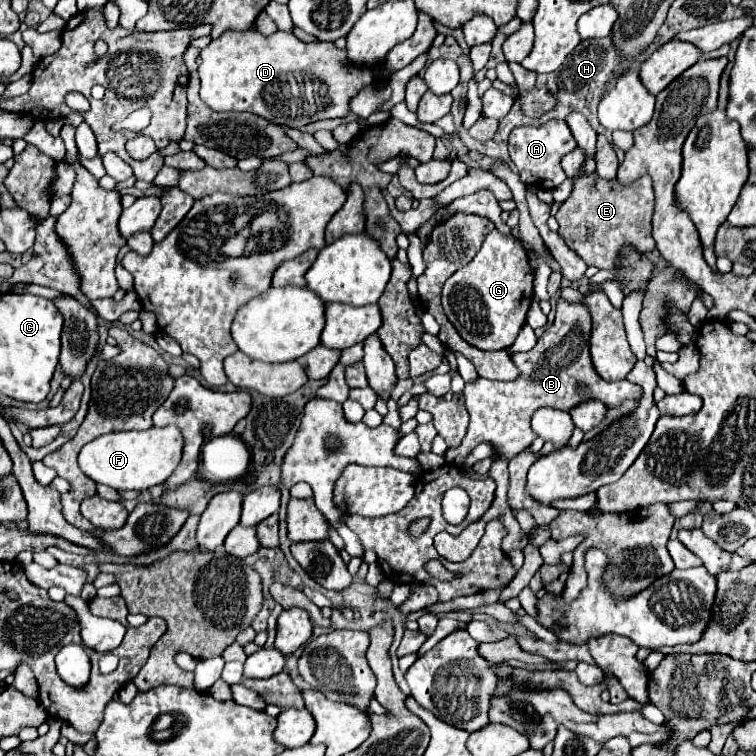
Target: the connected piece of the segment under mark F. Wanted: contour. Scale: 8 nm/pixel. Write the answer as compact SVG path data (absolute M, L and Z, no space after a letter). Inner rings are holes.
M166 426L166 428L148 428L144 432L110 432L102 434L96 440L88 442L80 454L78 454L78 464L80 470L92 478L96 484L106 484L116 490L146 490L150 486L162 484L178 466L182 456L182 434L176 426Z

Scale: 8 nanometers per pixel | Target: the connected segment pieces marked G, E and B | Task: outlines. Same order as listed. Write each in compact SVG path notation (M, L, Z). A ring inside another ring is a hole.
M492 230L486 236L486 240L484 240L480 252L474 256L474 260L446 280L446 284L442 288L442 308L448 316L448 320L458 330L458 334L468 344L472 344L480 350L502 350L502 348L512 346L514 338L518 336L520 328L524 326L526 312L528 312L532 298L534 298L532 282L534 282L534 270L528 264L528 256L526 256L524 246L516 244L512 238L500 234L498 230Z
M596 174L580 176L574 182L570 198L556 212L560 224L558 234L568 248L586 260L590 266L616 268L620 264L620 250L630 244L640 254L648 254L656 248L652 238L652 212L654 212L654 190L652 178L642 176L630 186L620 186L618 180L604 180Z
M558 300L556 308L556 320L546 332L538 338L536 346L528 352L516 352L512 354L512 362L520 370L520 376L512 382L490 382L488 378L478 378L470 382L464 388L466 394L466 408L470 412L470 424L468 434L464 436L462 444L454 450L446 452L446 462L454 466L462 466L468 454L482 442L488 442L494 450L490 476L496 482L496 496L490 506L490 510L484 514L482 520L500 520L506 526L506 538L502 540L502 550L508 554L510 550L522 550L528 544L528 536L522 532L518 520L514 518L508 502L508 462L514 458L514 454L522 452L532 444L532 430L530 430L530 418L532 414L542 408L558 408L558 410L572 410L578 406L578 402L586 402L590 399L599 399L606 406L620 406L624 400L642 398L642 388L634 386L628 380L608 382L598 378L594 372L594 366L590 362L588 352L588 338L590 338L590 312L582 304L570 304L566 300ZM586 384L588 390L578 392L576 386Z

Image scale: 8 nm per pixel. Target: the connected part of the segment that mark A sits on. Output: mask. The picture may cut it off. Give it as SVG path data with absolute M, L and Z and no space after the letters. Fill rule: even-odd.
M548 120L542 126L524 124L524 126L514 128L510 132L508 148L510 148L510 158L518 168L518 176L522 184L530 184L530 186L544 188L544 190L554 190L566 180L566 174L562 170L562 158L564 154L576 148L576 142L564 120Z

